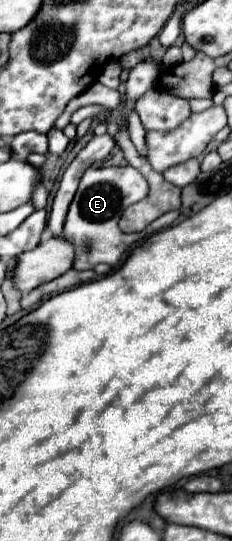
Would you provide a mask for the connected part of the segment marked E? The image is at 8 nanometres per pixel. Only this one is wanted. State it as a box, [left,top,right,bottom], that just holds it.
[65,167,179,269]

